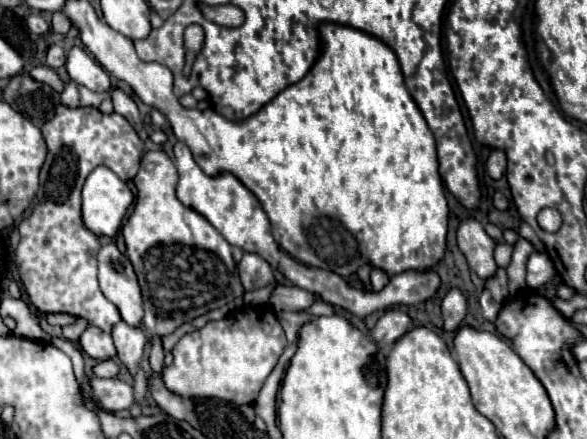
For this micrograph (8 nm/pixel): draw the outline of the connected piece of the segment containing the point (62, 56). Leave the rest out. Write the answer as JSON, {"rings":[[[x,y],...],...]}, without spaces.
{"rings":[[[57,44],[49,46],[49,50],[47,50],[47,66],[49,68],[57,70],[57,68],[61,68],[65,64],[65,60],[67,60],[67,54],[65,54],[65,50],[61,46],[57,46]]]}

